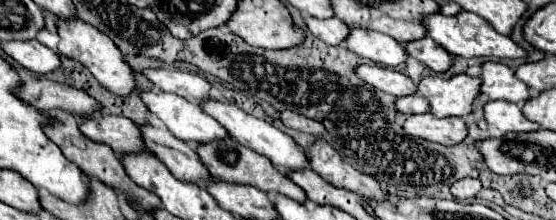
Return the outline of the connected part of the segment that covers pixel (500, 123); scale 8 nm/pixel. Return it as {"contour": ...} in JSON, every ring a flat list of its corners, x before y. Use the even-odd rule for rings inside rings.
{"contour":[[488,101,484,105,484,119,490,127,498,129,500,135,510,133,510,131,536,131,540,129,536,123,528,121,522,111,520,105,510,103,510,101]]}

